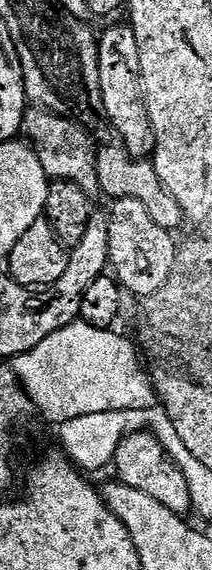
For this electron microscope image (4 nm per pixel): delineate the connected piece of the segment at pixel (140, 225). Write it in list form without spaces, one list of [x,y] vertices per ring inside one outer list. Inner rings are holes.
[[[122,198],[112,200],[112,212],[107,213],[108,233],[110,234],[110,250],[108,263],[120,287],[125,293],[145,298],[161,290],[174,267],[178,249],[177,237],[171,232],[162,230],[154,218],[150,218],[150,210],[138,202],[138,198]]]

